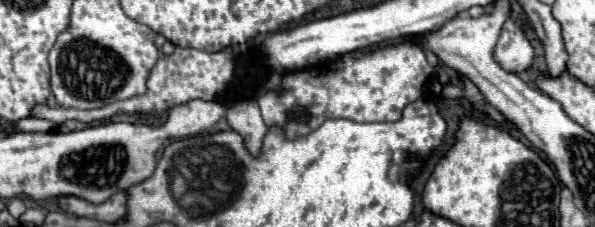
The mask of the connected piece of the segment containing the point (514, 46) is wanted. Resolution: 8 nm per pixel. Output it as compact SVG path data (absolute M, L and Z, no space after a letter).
M506 19L502 25L494 57L510 73L520 73L534 61L534 47L530 39L512 19Z

